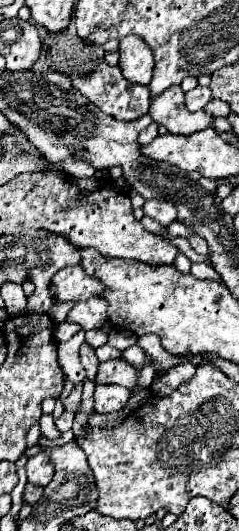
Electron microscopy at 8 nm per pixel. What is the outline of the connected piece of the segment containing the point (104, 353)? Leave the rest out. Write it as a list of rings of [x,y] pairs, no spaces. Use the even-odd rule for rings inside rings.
[[[101,345],[99,349],[95,349],[95,353],[97,353],[99,361],[111,361],[111,359],[119,359],[121,357],[121,351],[113,349],[109,345]]]

